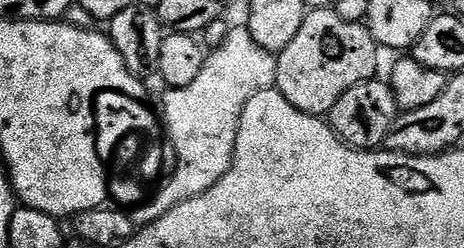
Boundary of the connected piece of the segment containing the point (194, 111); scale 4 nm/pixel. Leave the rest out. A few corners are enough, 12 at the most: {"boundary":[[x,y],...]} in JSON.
{"boundary":[[230,28],[190,85],[163,92],[180,170],[137,228],[206,193],[232,164],[242,109],[276,55]]}

